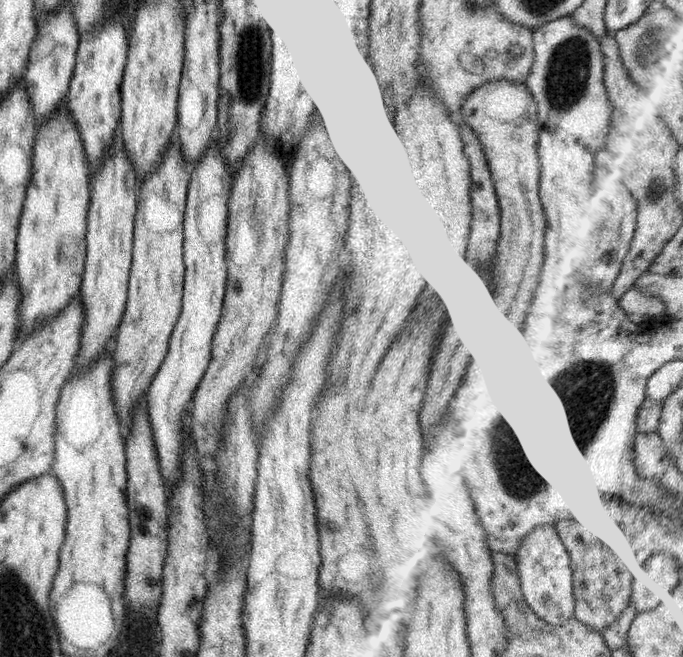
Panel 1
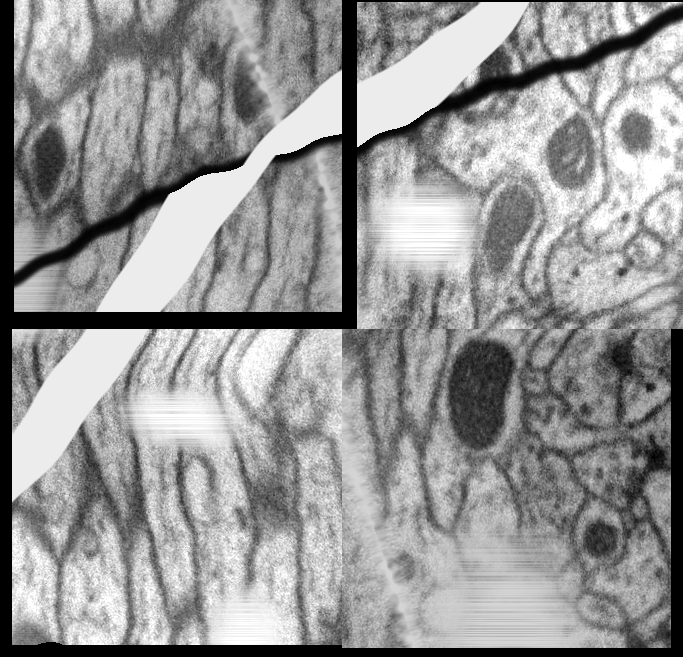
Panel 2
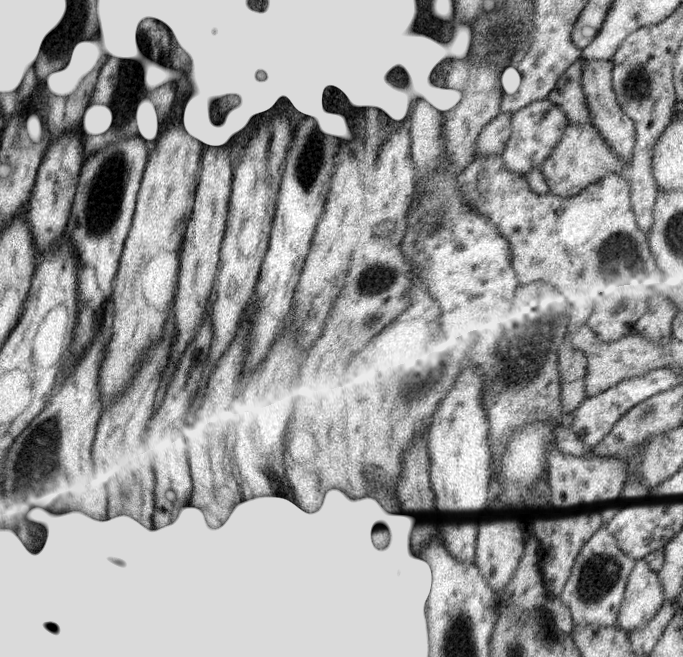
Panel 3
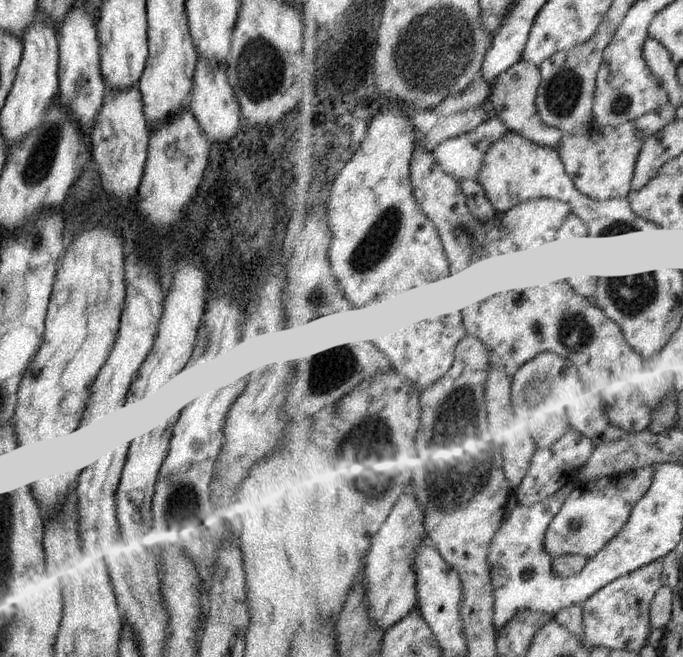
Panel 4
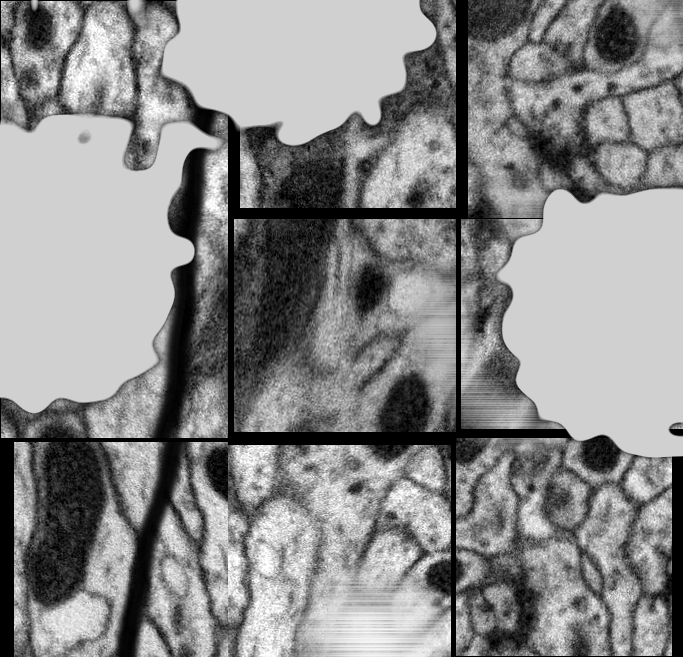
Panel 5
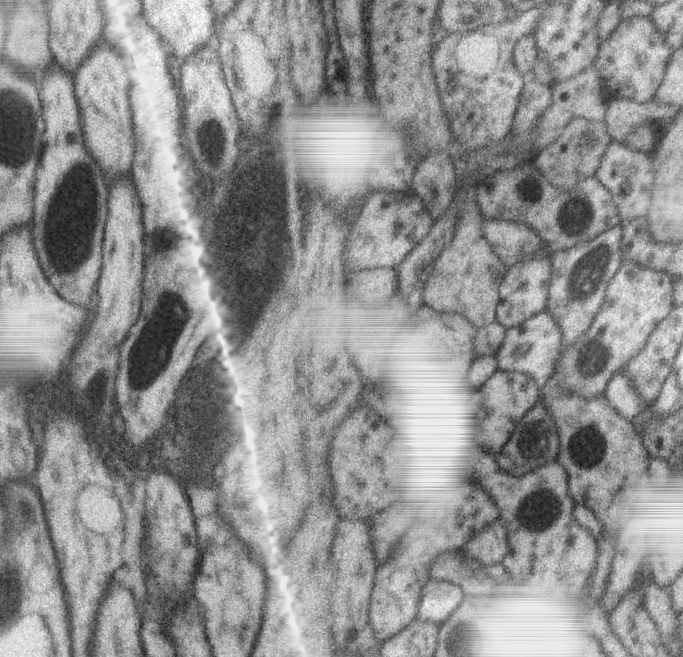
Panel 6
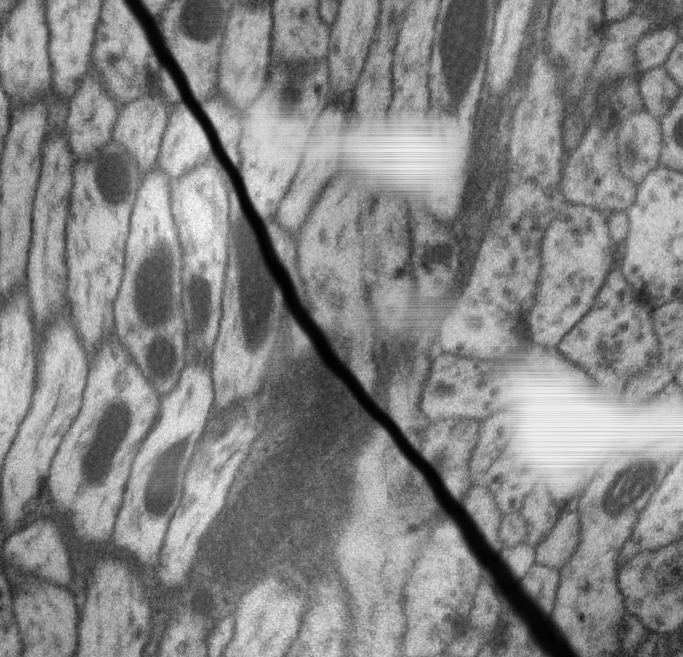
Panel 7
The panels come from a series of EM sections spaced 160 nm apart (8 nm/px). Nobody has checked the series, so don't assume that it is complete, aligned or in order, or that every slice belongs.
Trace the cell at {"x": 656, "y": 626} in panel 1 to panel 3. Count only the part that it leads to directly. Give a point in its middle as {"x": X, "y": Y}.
{"x": 645, "y": 597}

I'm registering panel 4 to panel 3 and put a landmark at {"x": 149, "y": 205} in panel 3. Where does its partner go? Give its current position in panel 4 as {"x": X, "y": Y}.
{"x": 76, "y": 230}

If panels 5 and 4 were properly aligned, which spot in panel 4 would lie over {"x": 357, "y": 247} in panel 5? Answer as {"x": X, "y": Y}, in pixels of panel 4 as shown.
{"x": 311, "y": 311}

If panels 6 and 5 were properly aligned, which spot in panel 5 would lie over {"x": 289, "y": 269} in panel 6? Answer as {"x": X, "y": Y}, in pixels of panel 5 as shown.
{"x": 333, "y": 294}

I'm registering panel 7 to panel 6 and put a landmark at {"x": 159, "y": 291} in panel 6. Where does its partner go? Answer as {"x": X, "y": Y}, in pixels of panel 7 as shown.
{"x": 234, "y": 374}

